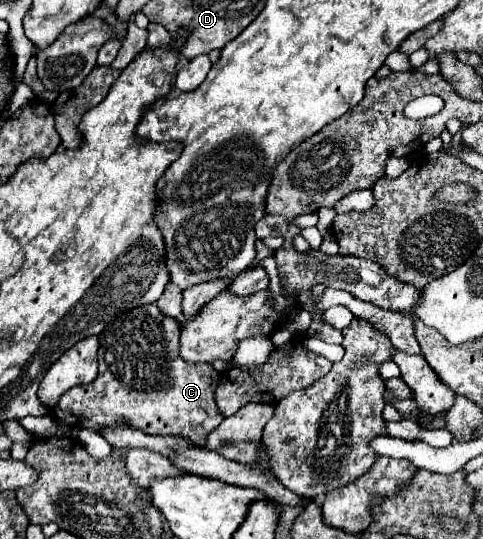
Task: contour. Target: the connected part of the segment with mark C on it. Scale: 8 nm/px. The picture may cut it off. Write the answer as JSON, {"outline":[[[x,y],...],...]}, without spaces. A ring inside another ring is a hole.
{"outline":[[[147,304],[133,308],[105,326],[99,334],[99,374],[87,386],[75,386],[67,390],[59,404],[53,408],[55,418],[67,422],[71,428],[91,428],[99,430],[101,426],[111,426],[117,420],[125,420],[131,426],[147,432],[147,434],[171,434],[171,436],[187,436],[197,446],[207,442],[211,430],[221,424],[221,412],[215,404],[215,390],[219,382],[219,372],[213,364],[187,364],[179,356],[179,334],[181,326],[175,318],[161,314],[157,304]]]}

